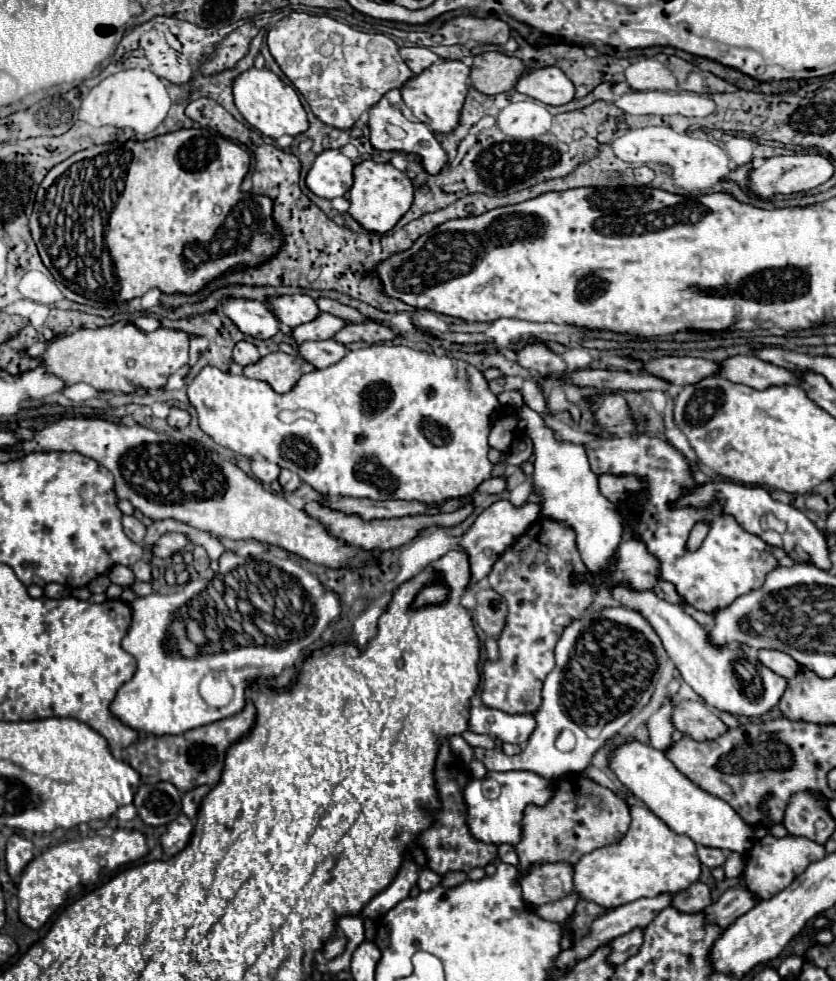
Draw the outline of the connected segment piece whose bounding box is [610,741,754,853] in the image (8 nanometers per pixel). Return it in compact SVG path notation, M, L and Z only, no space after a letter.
M630 741L612 753L610 769L672 831L688 835L694 843L706 847L718 847L738 853L746 853L752 847L754 843L752 827L746 821L742 821L742 817L726 801L706 793L704 789L694 785L688 777L684 777L666 759L664 751L658 751L638 741Z

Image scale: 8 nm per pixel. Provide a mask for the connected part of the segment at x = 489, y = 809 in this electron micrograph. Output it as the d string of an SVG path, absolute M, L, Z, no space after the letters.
M506 771L506 773L494 773L494 779L500 783L500 797L498 799L486 799L482 793L482 781L472 779L464 789L464 801L468 805L468 827L472 835L484 843L494 845L516 845L522 837L522 815L528 805L544 807L550 797L554 795L556 781L540 777L532 771Z

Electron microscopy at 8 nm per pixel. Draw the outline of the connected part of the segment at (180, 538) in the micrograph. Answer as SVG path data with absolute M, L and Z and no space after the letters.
M164 533L164 535L152 545L152 555L154 555L154 557L172 557L176 551L182 551L186 543L188 543L186 535Z

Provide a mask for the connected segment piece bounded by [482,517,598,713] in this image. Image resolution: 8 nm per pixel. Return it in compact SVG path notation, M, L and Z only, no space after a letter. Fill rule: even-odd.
M540 517L498 557L488 573L488 585L504 597L508 617L498 639L500 659L484 665L482 701L506 713L536 713L542 703L542 683L554 669L554 647L562 631L590 607L598 591L576 549L576 533L562 521ZM576 575L582 579L578 581Z

